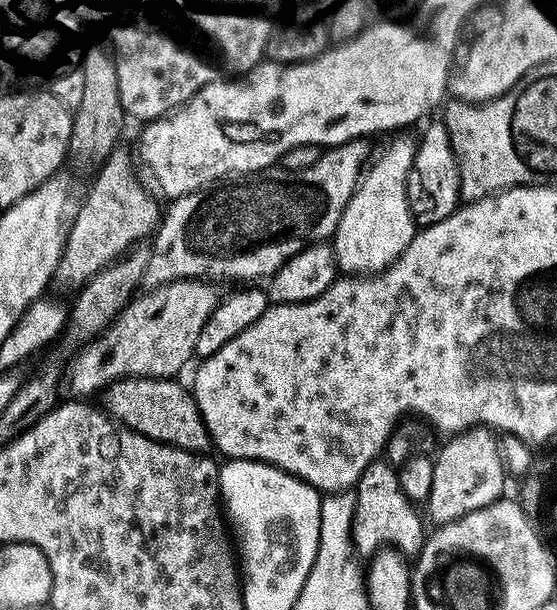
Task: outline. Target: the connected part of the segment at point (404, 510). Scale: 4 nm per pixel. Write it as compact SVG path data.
M385 459L372 461L356 480L354 496L356 506L352 512L352 547L357 554L373 555L385 547L391 547L403 555L419 554L426 540L425 522L422 517L420 522L416 514L417 506L402 491L396 467Z

